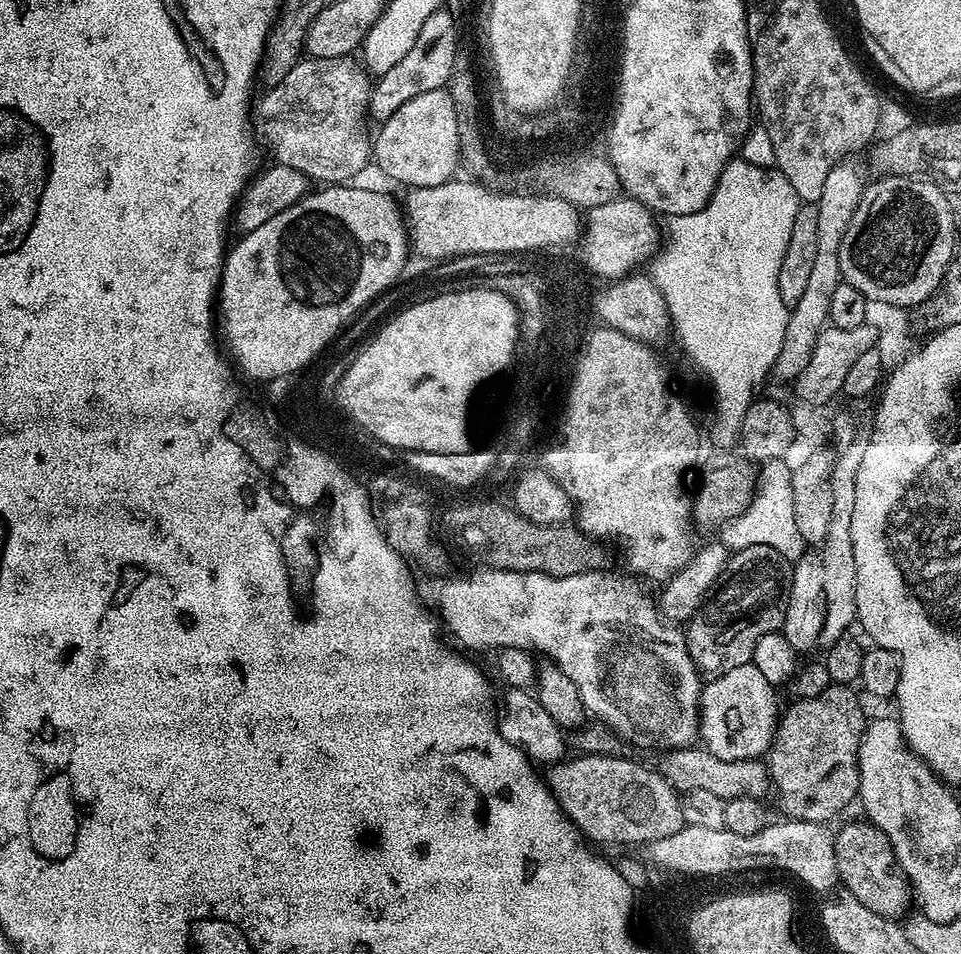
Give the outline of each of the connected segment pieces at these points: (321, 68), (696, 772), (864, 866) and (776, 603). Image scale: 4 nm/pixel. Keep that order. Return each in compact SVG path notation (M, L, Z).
M315 58L301 59L294 65L290 74L286 74L283 84L268 88L265 91L264 105L260 112L264 115L264 132L268 135L268 144L272 147L275 163L294 166L294 170L302 170L311 181L321 180L324 186L340 186L351 176L356 176L367 164L374 152L374 144L370 132L364 129L364 123L369 123L368 104L372 101L373 81L369 73L355 59Z
M703 746L670 748L663 753L658 770L670 782L670 786L683 794L690 790L710 790L725 802L736 798L752 798L763 801L773 791L772 778L763 759L727 760L714 758Z
M859 818L853 824L848 824L839 833L835 833L836 842L836 872L841 885L845 884L847 895L853 896L866 910L874 910L874 914L889 918L901 918L908 912L908 907L913 907L914 893L908 877L900 869L900 863L896 860L894 850L890 846L890 838L878 830L878 826L869 824L867 819Z
M750 546L729 555L728 565L716 579L712 591L686 624L688 652L701 673L709 672L707 675L715 678L752 663L758 638L783 629L792 585L792 565L793 561L774 546Z

